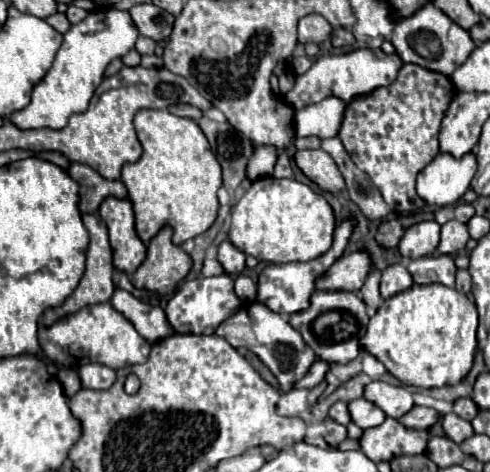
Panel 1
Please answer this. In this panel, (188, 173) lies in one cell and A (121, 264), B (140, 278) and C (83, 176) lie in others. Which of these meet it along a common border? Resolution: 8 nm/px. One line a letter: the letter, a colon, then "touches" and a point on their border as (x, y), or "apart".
A: touches (134, 222)
B: touches (172, 235)
C: touches (125, 187)

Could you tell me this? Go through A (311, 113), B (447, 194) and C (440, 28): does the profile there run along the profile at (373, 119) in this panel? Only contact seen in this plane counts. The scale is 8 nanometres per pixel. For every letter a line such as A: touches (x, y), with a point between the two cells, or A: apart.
A: touches (342, 119)
B: touches (416, 180)
C: touches (428, 69)

